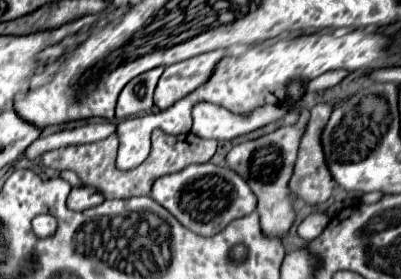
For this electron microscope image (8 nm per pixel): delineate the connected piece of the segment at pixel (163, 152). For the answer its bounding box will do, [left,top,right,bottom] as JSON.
[42,130,216,200]

